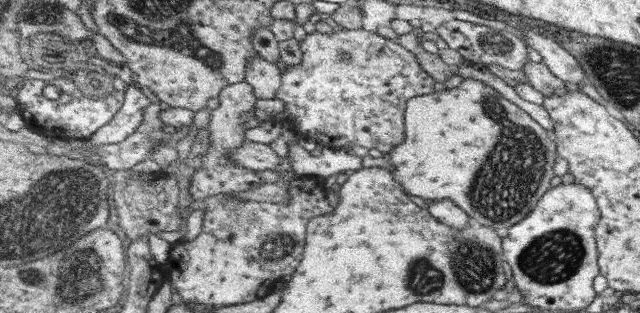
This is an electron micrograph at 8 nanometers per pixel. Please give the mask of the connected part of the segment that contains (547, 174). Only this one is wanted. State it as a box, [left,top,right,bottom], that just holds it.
[384,78,559,231]

